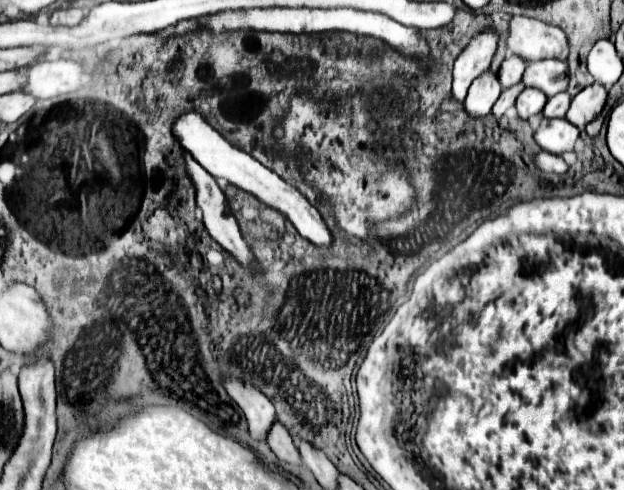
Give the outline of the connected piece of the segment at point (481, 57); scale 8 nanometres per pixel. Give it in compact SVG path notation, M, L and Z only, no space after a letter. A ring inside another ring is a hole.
M492 29L482 31L476 35L470 45L458 55L454 63L454 85L452 85L452 95L456 101L464 101L466 93L472 85L472 81L480 75L484 75L490 69L490 61L496 51L496 33Z

